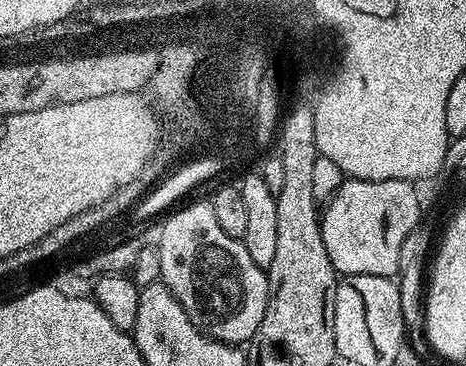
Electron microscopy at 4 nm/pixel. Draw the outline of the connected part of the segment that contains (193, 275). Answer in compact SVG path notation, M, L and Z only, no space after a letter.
M212 202L188 203L178 206L161 227L161 243L156 244L160 282L171 289L194 325L206 335L220 343L245 345L261 328L269 304L269 276L251 261L242 240L219 229Z

